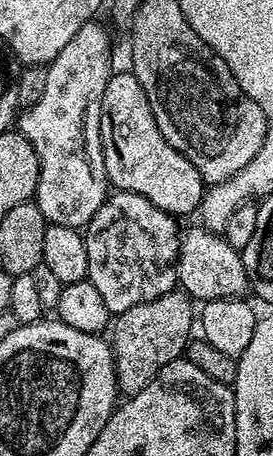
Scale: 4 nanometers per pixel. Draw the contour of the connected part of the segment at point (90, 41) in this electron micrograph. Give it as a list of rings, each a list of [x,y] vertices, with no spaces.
[[[99,20],[87,21],[58,51],[54,60],[46,66],[46,88],[38,103],[27,106],[19,114],[18,132],[21,133],[34,147],[40,164],[40,174],[36,184],[36,206],[48,220],[49,225],[74,227],[83,230],[98,215],[98,207],[110,195],[108,176],[106,175],[106,159],[102,155],[102,135],[100,134],[100,116],[102,115],[102,91],[106,91],[106,83],[111,79],[114,66],[112,66],[112,41],[108,33],[99,25]]]

